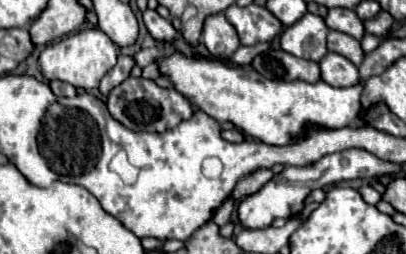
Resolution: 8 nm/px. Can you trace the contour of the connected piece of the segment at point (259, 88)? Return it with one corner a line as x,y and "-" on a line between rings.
175,50
171,56
165,58
157,58
155,60
159,66
161,76
169,78
173,88
185,96
193,106
201,108
205,114
209,114
211,118
215,118
217,122
233,122
235,128
243,130
245,134
267,142
267,144
291,144
299,138
303,126
307,124
319,124
319,126
327,126
327,128
343,128
349,126
353,118
357,118
359,110
361,110
361,90
363,84
355,84
349,88
333,88
329,84
325,84
323,80
309,84
309,82
279,82
279,80
269,80
263,78
259,72
251,70
251,68
241,68
241,66
229,66
221,60
199,60
199,58
191,58
185,56
183,52

